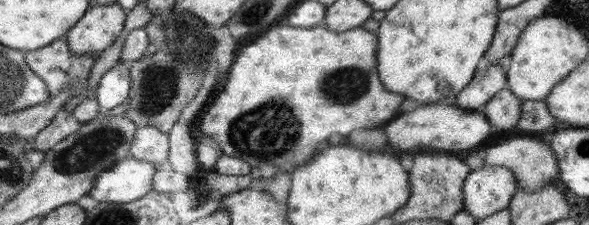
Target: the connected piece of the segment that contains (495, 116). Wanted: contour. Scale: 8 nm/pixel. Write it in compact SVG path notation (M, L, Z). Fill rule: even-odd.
M505 87L494 95L481 109L490 122L492 131L508 131L517 127L523 100Z

